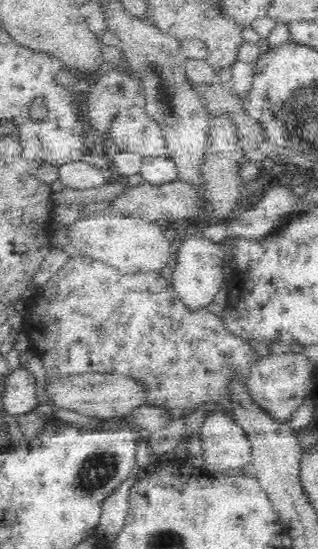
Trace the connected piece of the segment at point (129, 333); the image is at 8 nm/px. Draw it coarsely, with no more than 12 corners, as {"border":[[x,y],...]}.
{"border":[[80,254],[18,330],[47,380],[229,410],[254,348],[160,272]]}

